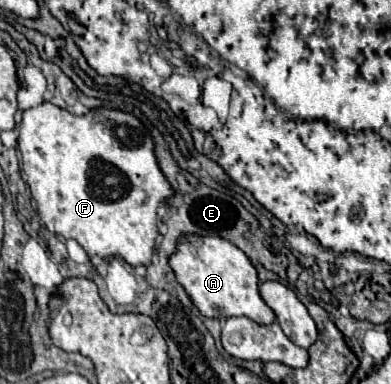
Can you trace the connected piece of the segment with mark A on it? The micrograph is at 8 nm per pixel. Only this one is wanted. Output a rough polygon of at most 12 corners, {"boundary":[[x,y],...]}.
{"boundary":[[219,236],[169,260],[207,318],[275,322],[245,252]]}

